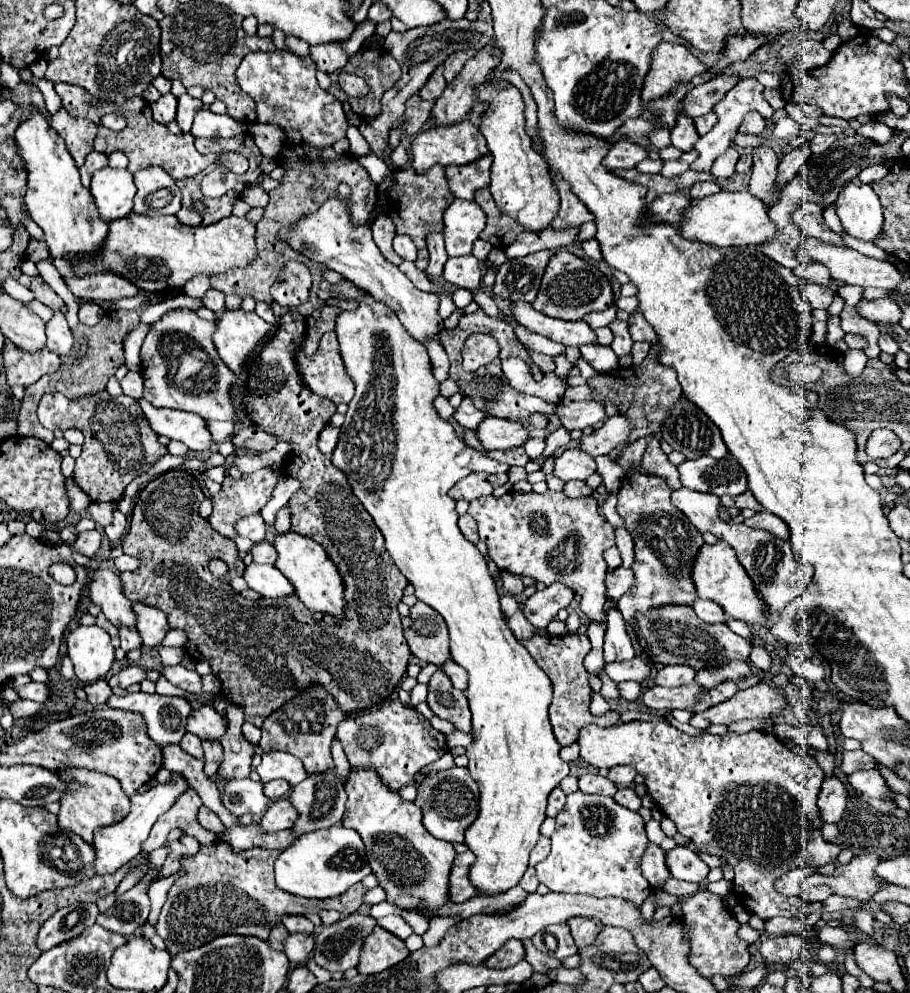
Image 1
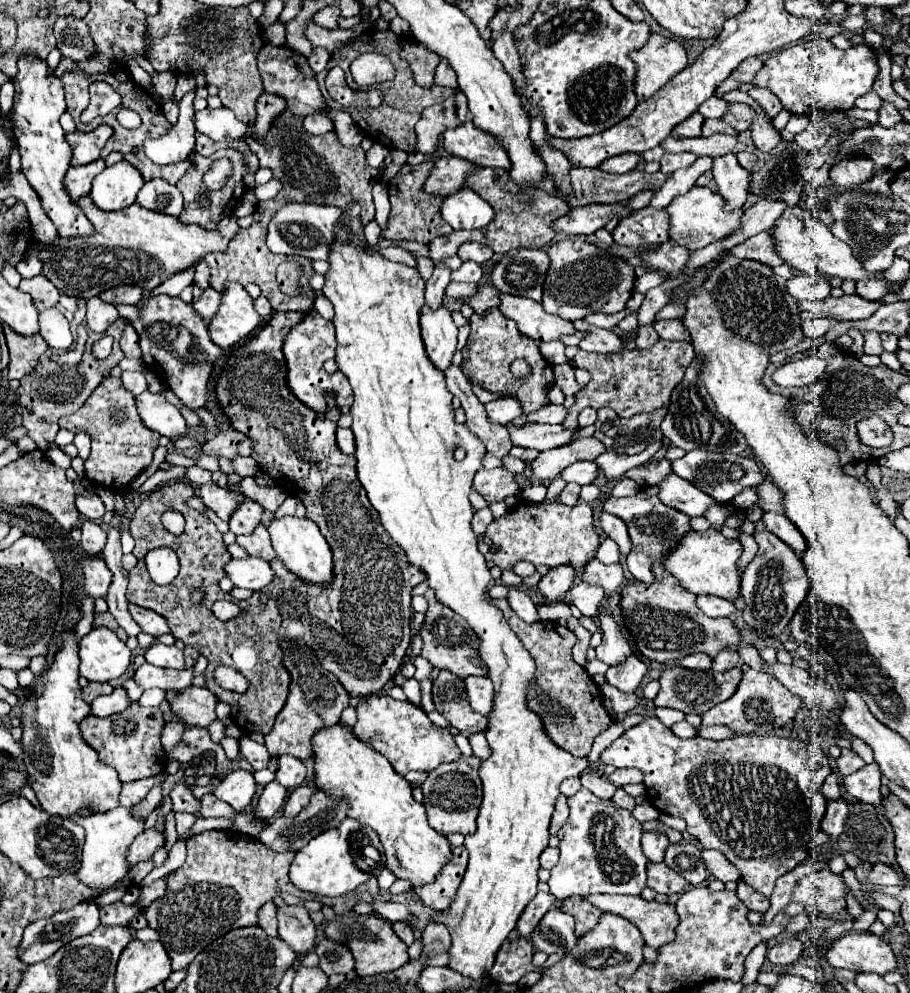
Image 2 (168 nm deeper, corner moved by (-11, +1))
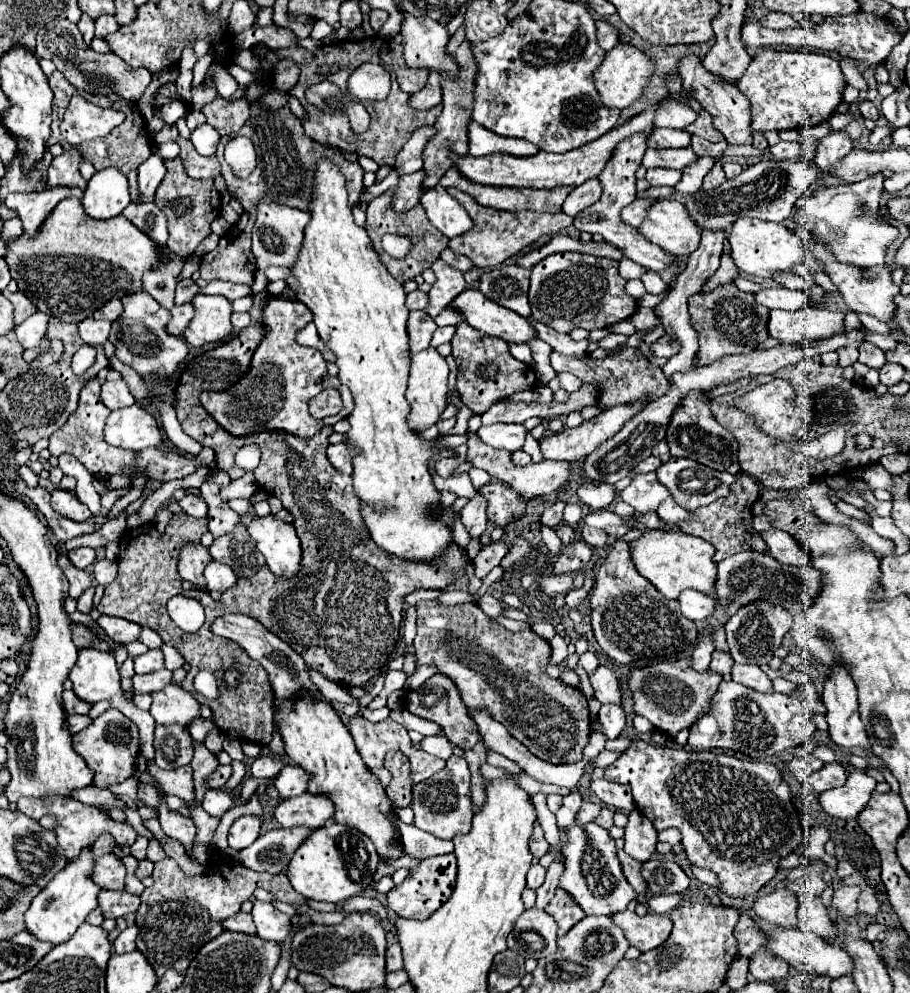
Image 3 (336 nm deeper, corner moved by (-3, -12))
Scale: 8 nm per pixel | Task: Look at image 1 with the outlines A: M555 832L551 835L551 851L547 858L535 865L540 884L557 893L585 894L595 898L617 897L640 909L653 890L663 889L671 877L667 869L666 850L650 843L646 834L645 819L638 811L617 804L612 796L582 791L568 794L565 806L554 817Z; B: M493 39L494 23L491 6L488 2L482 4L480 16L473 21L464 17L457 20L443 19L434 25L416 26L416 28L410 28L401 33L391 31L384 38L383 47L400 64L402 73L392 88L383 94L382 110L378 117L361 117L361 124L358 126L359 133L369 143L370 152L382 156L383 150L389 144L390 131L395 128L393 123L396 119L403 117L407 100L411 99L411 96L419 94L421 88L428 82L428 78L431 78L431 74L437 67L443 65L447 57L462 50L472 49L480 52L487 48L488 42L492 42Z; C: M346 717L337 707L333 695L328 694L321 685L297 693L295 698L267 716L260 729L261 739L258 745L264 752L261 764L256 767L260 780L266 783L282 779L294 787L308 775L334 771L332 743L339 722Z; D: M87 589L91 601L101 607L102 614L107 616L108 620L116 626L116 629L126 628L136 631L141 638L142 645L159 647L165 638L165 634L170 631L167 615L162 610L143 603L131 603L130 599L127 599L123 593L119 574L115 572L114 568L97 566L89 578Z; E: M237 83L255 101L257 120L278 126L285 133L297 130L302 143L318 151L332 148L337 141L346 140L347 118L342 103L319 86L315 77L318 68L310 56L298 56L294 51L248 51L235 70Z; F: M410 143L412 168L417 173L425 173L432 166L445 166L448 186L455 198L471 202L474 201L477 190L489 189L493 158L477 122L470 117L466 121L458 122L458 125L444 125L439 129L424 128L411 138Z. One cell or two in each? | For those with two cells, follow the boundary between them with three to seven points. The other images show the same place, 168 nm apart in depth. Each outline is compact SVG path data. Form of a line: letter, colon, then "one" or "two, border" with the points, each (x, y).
A: two, border (649, 842), (643, 851), (639, 865), (643, 877), (653, 889)
B: one
C: two, border (264, 753), (273, 750), (292, 753), (300, 761), (307, 775)
D: two, border (133, 603), (131, 608), (135, 614), (136, 630)
E: one
F: two, border (489, 153), (483, 154), (466, 164), (445, 166)

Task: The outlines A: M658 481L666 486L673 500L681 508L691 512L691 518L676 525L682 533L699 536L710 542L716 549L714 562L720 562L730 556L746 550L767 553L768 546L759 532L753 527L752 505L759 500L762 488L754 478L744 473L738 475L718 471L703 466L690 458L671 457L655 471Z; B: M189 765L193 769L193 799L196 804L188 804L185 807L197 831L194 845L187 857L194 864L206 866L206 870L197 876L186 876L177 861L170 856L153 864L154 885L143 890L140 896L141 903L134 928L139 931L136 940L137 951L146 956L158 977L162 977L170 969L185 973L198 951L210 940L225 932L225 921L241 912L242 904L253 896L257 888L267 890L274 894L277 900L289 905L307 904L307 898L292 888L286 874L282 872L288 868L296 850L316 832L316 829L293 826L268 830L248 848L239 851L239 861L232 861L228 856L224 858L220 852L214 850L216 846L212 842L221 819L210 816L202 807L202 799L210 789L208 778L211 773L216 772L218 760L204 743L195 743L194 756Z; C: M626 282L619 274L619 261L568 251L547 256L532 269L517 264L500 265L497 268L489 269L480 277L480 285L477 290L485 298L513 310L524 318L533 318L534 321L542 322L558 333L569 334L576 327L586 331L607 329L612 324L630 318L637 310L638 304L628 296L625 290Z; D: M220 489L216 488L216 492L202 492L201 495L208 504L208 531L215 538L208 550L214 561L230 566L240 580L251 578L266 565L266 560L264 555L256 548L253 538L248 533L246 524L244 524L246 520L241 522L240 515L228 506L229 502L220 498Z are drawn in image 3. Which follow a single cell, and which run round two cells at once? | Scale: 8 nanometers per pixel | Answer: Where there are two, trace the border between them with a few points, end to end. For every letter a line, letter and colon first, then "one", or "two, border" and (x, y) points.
A: two, border (738, 475), (726, 497), (721, 497), (707, 505), (699, 506), (691, 513)
B: two, border (238, 861), (257, 871), (281, 873)
C: two, border (532, 269), (527, 292), (530, 315), (532, 317)
D: two, border (240, 521), (231, 533), (215, 538)

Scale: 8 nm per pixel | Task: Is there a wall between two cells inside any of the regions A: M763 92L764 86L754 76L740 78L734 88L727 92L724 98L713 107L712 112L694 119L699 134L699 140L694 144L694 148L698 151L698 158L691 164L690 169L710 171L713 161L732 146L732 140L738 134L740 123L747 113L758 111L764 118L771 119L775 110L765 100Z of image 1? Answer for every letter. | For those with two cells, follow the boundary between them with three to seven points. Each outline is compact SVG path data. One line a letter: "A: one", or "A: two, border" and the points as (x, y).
A: two, border (713, 110), (717, 119), (716, 122), (711, 129), (699, 137)

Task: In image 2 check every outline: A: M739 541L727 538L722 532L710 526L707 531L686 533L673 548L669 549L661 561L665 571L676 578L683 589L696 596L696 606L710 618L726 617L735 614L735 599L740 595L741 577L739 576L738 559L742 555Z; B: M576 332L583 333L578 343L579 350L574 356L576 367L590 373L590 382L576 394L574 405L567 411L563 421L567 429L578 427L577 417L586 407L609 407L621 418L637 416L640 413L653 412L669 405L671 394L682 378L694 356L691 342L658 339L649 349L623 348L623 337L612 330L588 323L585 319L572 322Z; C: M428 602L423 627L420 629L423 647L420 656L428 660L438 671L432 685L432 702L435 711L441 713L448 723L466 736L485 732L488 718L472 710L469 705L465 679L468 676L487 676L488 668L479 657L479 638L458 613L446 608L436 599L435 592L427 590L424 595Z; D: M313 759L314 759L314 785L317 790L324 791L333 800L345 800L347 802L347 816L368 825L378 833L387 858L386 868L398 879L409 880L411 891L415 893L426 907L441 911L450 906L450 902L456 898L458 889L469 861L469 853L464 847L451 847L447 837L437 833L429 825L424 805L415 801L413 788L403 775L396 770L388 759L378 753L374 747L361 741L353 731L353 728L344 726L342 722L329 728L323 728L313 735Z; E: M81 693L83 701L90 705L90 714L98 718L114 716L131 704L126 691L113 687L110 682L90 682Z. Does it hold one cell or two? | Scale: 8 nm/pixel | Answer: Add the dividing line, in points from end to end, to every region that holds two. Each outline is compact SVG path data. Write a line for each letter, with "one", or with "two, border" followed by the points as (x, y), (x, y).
A: two, border (697, 596), (699, 594), (713, 594), (732, 602)
B: two, border (623, 348), (618, 352), (603, 353), (579, 349)
C: two, border (438, 671), (440, 669), (447, 669), (464, 680)
D: two, border (451, 847), (449, 859), (441, 867), (433, 880), (411, 888)
E: two, border (115, 688), (108, 694), (96, 696), (88, 703)

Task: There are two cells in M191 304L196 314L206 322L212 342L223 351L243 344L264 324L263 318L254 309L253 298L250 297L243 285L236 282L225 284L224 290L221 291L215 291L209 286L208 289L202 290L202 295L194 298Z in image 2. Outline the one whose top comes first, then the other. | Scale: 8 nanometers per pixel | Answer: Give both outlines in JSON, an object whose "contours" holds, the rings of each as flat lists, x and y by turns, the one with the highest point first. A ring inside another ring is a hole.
{"contours":[[[229,282,225,284,224,290,221,290,218,312,206,324,212,342,223,351,228,351,246,342,264,322,254,309,254,300,245,287]],[[209,286,208,289,202,290,202,295,194,298,191,304,196,314,202,317,204,322,210,322,210,318,214,317,214,314,218,312,221,304,221,291,215,291]]]}

